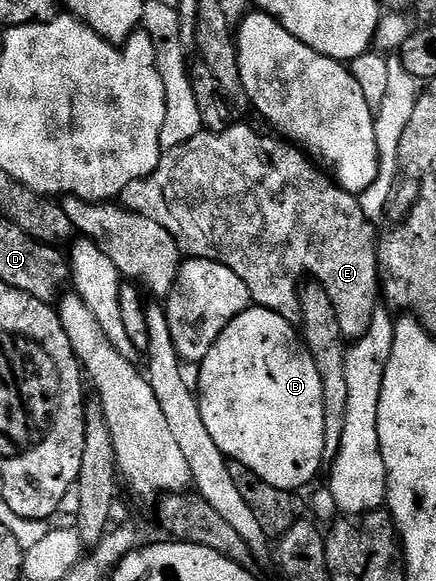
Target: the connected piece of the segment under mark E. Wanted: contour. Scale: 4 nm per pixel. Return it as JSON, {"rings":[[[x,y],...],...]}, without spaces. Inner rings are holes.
{"rings":[[[233,124],[226,132],[218,132],[217,134],[202,132],[198,136],[194,136],[194,140],[190,140],[173,150],[161,153],[160,163],[155,172],[142,180],[134,180],[134,184],[130,184],[120,193],[119,201],[129,210],[138,212],[150,220],[158,220],[158,224],[162,224],[162,228],[166,228],[166,232],[170,232],[170,236],[174,236],[174,240],[180,245],[181,251],[188,258],[214,260],[218,264],[230,268],[244,281],[255,305],[278,312],[283,318],[287,319],[299,315],[300,300],[298,291],[302,285],[302,279],[307,276],[309,279],[320,282],[322,288],[330,296],[330,300],[334,304],[334,312],[338,316],[338,324],[342,324],[345,339],[355,340],[360,338],[370,328],[372,317],[375,316],[378,303],[382,298],[380,269],[378,268],[378,256],[376,255],[377,231],[375,229],[372,231],[373,223],[365,216],[364,209],[360,206],[359,197],[343,190],[303,149],[297,148],[295,145],[289,144],[276,136],[264,137],[258,135],[257,132],[251,131],[248,124],[242,124],[242,126]]]}

